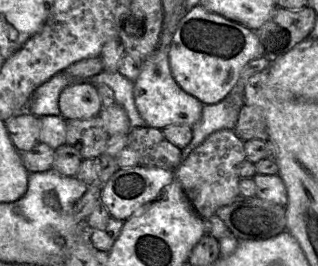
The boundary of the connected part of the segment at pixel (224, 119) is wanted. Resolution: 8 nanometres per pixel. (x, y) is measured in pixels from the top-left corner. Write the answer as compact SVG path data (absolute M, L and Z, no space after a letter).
M224 99L216 104L203 105L200 119L192 126L192 139L189 145L182 149L183 159L210 134L222 129L235 131L240 110L241 108L224 102Z

